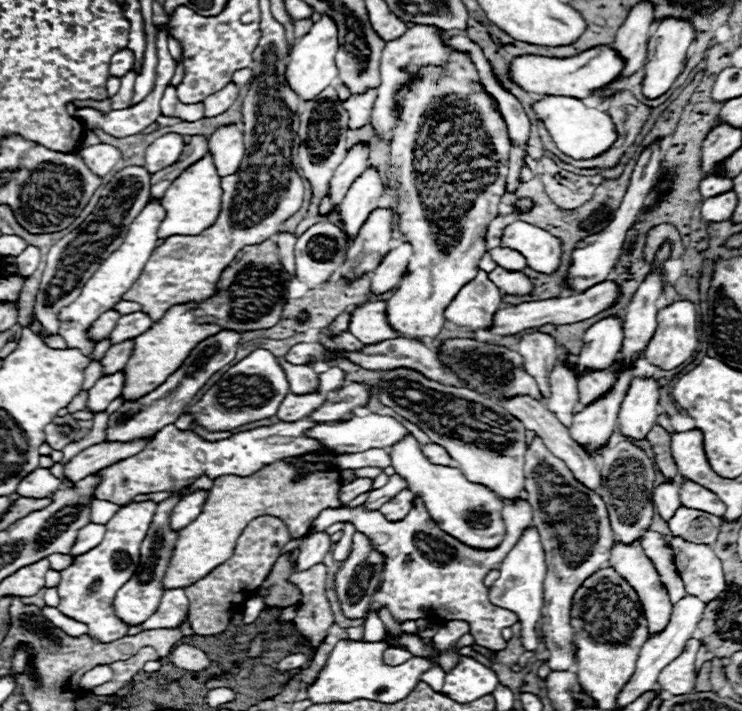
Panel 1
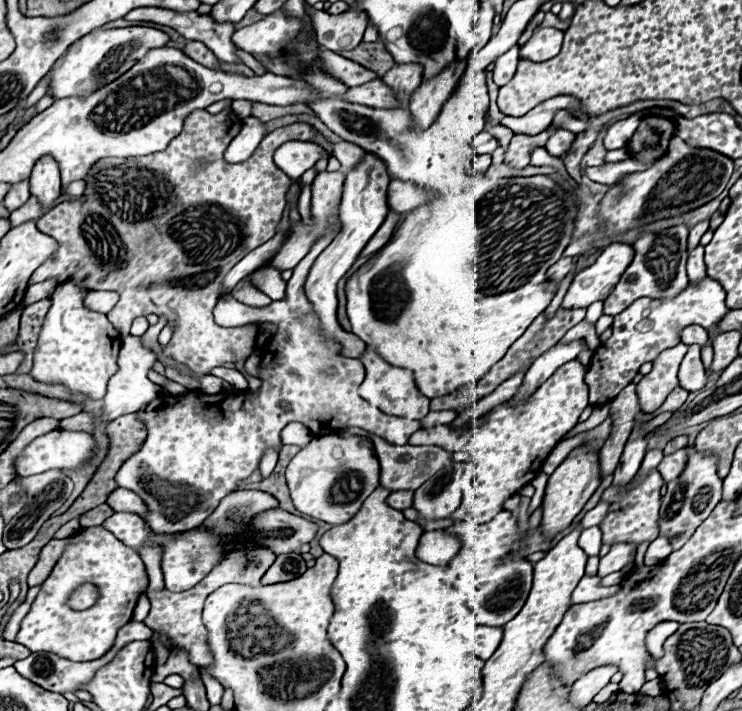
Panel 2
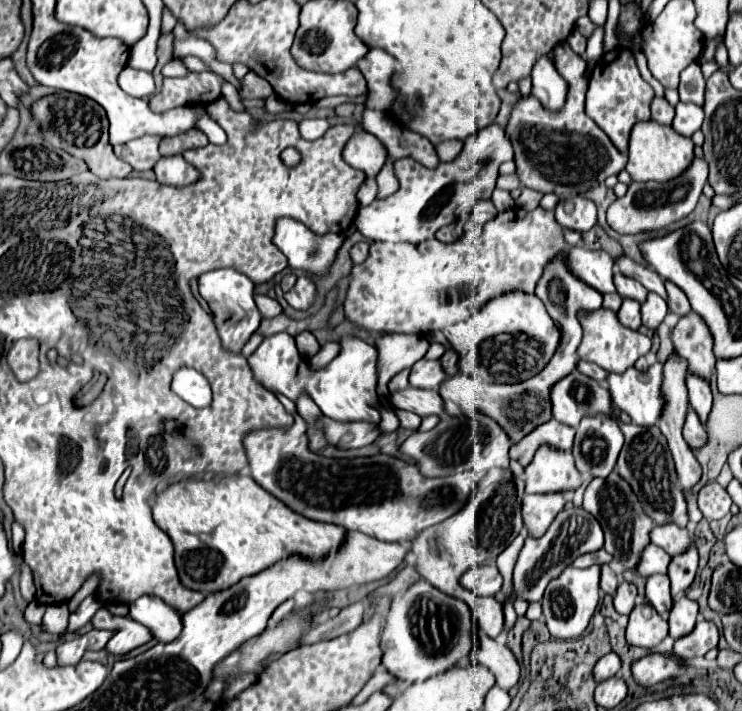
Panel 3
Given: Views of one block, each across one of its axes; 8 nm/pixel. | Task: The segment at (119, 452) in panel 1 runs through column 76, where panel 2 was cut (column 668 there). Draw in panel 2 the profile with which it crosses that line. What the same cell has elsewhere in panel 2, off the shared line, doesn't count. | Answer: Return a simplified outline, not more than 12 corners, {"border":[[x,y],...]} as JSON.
{"border":[[686,450],[664,456],[658,472],[668,482],[680,476]]}

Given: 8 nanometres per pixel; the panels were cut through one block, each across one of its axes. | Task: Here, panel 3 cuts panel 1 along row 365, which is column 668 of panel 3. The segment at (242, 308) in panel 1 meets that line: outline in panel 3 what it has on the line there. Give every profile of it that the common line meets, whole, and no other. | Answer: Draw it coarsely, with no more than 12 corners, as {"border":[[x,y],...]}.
{"border":[[640,122],[626,170],[668,182],[688,170],[694,142],[672,126]]}

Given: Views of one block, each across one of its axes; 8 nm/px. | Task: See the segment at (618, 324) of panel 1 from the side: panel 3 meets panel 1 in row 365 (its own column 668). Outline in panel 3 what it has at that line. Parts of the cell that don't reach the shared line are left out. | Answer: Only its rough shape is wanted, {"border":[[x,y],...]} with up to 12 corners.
{"border":[[654,574],[646,598],[660,612],[672,610],[670,580]]}

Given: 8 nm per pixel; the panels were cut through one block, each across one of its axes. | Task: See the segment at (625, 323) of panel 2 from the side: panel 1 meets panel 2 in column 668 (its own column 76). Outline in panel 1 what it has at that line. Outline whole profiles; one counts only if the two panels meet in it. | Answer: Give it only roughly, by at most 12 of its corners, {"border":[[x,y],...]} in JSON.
{"border":[[158,200],[60,310],[68,348],[92,354],[88,326],[122,300],[156,248]]}

